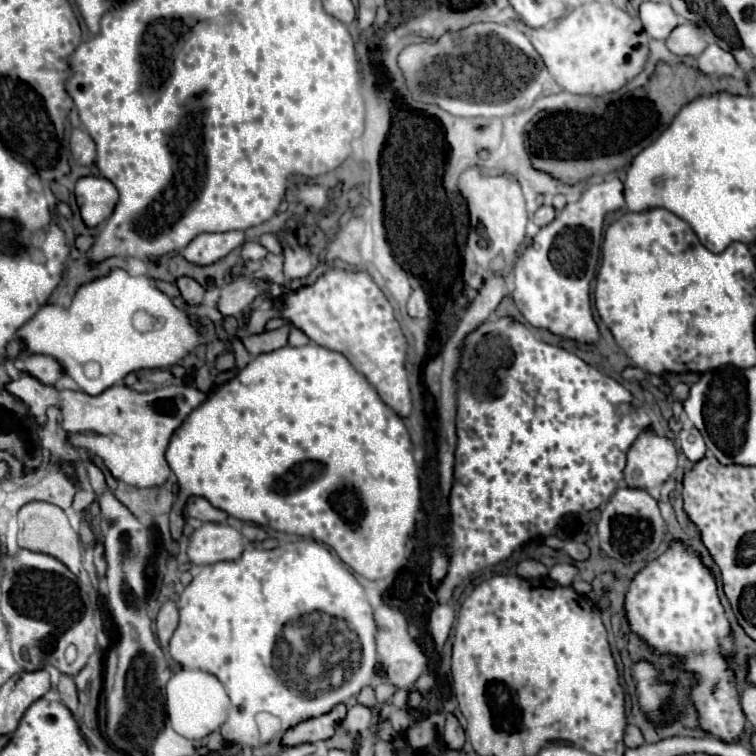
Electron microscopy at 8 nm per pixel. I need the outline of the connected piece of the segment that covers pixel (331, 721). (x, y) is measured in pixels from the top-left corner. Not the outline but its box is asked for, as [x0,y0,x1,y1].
[282,705,346,747]

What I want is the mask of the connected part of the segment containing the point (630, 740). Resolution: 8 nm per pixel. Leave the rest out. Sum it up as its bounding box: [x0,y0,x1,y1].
[624,725,644,747]

